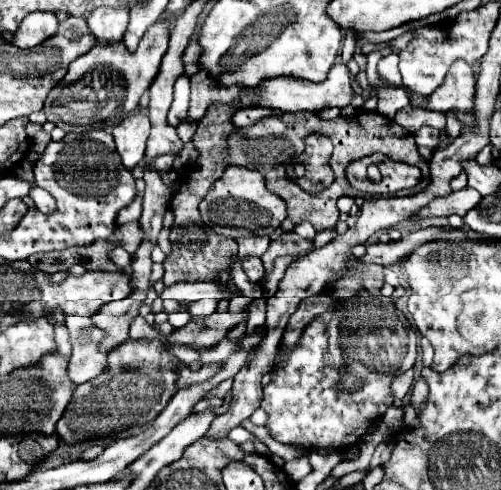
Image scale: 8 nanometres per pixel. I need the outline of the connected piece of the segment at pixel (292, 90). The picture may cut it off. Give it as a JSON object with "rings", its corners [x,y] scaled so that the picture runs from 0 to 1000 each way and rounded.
{"rings":[[[673,129],[665,133],[665,141],[657,145],[653,165],[645,169],[621,169],[621,165],[597,165],[593,157],[549,157],[541,165],[533,165],[533,173],[525,173],[525,182],[509,182],[517,186],[517,202],[509,206],[521,218],[545,218],[545,222],[561,222],[569,231],[593,231],[593,227],[637,227],[649,218],[693,218],[705,202],[705,194],[713,194],[705,186],[705,169],[701,169],[701,153],[693,133]]]}

